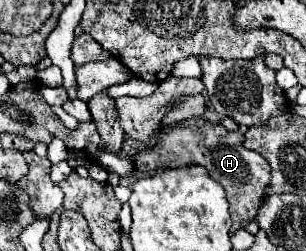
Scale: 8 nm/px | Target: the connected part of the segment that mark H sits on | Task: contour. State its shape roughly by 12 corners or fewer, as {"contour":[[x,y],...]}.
{"contour":[[204,116],[162,126],[134,168],[204,166],[226,190],[230,234],[254,220],[268,162]]}

